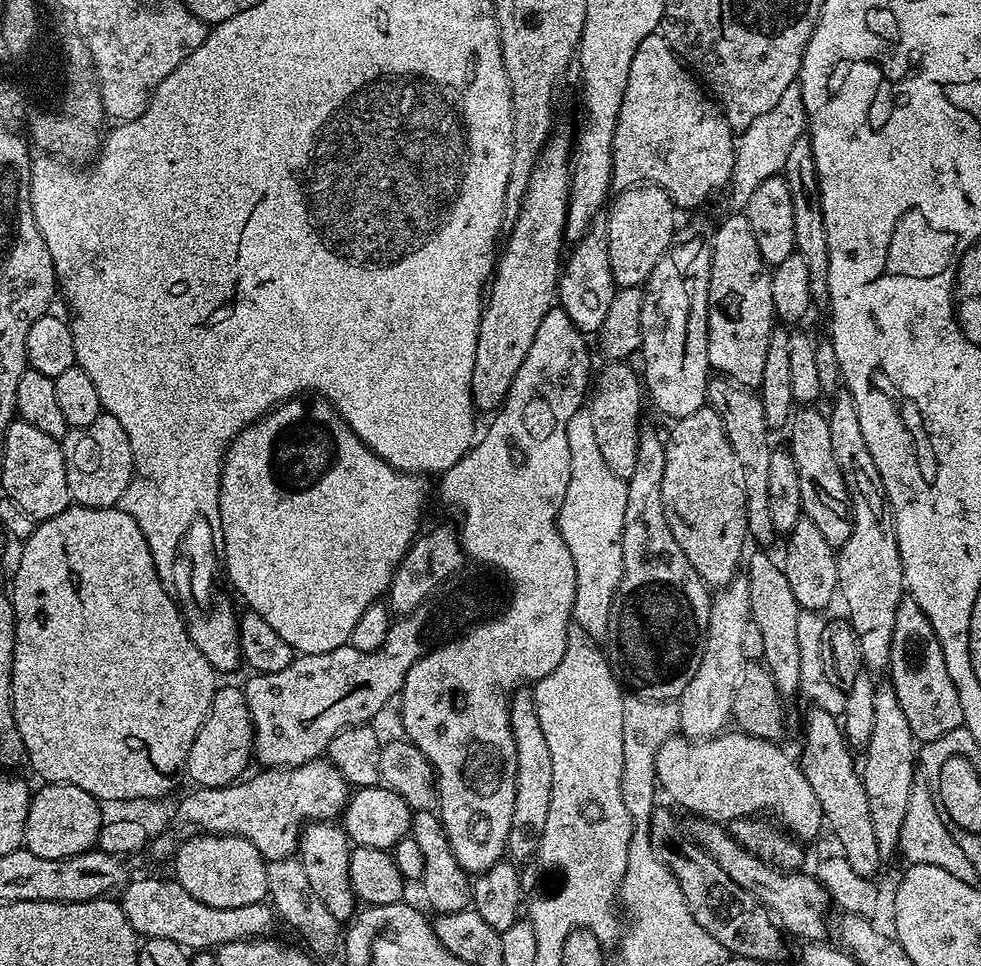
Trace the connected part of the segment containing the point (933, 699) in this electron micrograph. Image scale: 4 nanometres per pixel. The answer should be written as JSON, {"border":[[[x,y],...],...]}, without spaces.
{"border":[[[914,599],[901,600],[898,614],[894,614],[890,660],[890,673],[892,672],[890,683],[896,692],[899,704],[902,705],[902,711],[906,714],[906,722],[910,722],[912,735],[917,741],[937,740],[942,738],[942,734],[950,734],[950,730],[963,725],[962,702],[950,678],[950,670],[946,670],[942,642],[938,642],[938,634],[934,634],[930,618]]]}

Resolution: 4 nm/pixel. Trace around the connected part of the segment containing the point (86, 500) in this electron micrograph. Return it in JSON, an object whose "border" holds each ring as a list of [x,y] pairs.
{"border":[[[102,414],[90,426],[69,428],[62,441],[66,482],[73,501],[81,508],[115,508],[121,503],[134,475],[132,447],[118,418]]]}

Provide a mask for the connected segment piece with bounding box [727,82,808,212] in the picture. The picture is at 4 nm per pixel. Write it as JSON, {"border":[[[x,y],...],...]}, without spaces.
{"border":[[[794,83],[786,88],[778,98],[778,103],[771,110],[750,122],[750,126],[739,135],[736,146],[735,166],[727,192],[731,211],[740,212],[747,209],[754,190],[770,177],[779,175],[785,166],[786,157],[791,147],[807,129],[808,115],[802,101],[800,84]]]}

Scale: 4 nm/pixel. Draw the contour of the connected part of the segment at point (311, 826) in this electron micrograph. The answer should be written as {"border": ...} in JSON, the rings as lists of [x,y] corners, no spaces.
{"border":[[[309,822],[303,825],[298,849],[302,870],[306,870],[310,886],[314,886],[314,894],[322,898],[326,910],[330,910],[330,914],[334,914],[334,918],[341,922],[351,920],[358,908],[358,899],[355,889],[352,888],[350,876],[352,849],[353,845],[344,833],[343,827],[335,823]]]}

